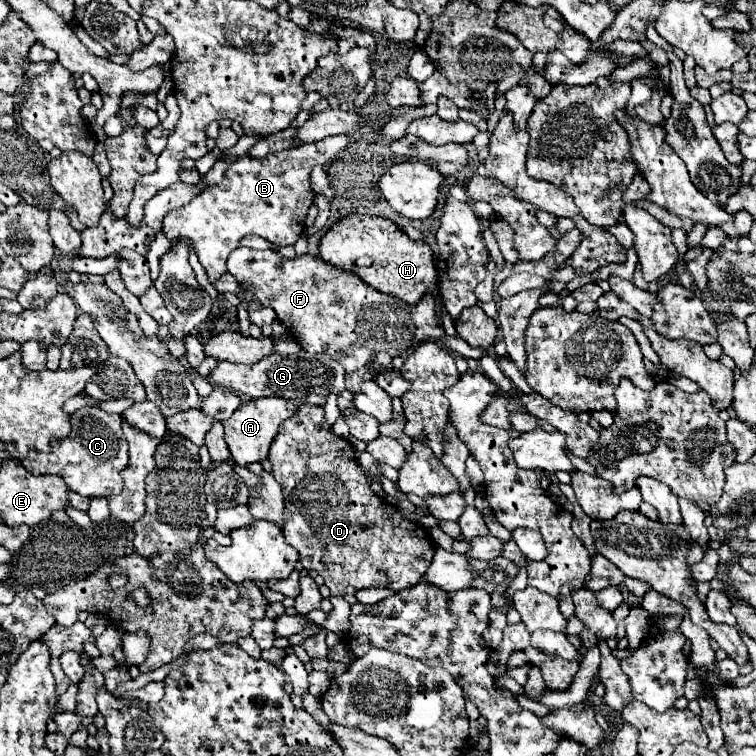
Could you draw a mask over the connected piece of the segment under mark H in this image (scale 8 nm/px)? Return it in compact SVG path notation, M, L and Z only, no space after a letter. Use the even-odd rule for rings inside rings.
M347 215L337 221L319 243L319 257L337 267L359 275L377 291L399 297L405 303L417 303L425 293L437 293L437 273L433 251L425 241L411 241L393 221L371 215ZM371 257L371 265L357 265L357 259Z

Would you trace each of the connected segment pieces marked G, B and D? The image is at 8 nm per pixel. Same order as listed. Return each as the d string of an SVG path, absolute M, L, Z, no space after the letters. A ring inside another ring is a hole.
M297 351L293 355L269 355L263 361L255 365L241 365L241 363L227 363L221 361L207 377L213 385L221 385L227 389L241 391L253 399L259 397L283 397L295 403L301 403L307 399L309 393L327 395L335 393L339 395L345 389L345 369L331 359L329 355L321 353L309 353L309 351Z
M331 135L325 139L319 139L315 143L305 143L299 145L295 149L289 149L287 153L271 153L263 159L255 159L255 157L239 157L233 165L229 165L225 179L215 185L215 187L207 187L203 193L199 193L191 203L187 203L181 209L173 209L163 217L163 233L175 243L177 239L187 239L191 243L191 247L195 249L201 265L207 271L207 277L211 283L215 283L225 271L225 261L229 257L229 253L233 249L239 247L239 239L255 233L259 237L265 237L269 241L273 241L275 245L293 245L301 231L305 229L303 219L307 215L307 209L313 203L313 189L309 185L309 173L313 169L313 165L325 165L329 163L339 151L343 151L349 145L349 137L347 135Z
M299 405L295 417L279 427L269 461L285 495L285 541L299 551L307 571L313 569L325 579L331 595L353 595L365 587L401 591L419 583L435 553L429 531L407 521L401 511L371 491L353 445L331 431L323 407Z

